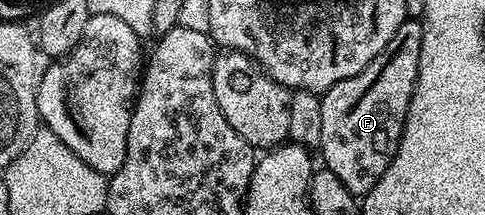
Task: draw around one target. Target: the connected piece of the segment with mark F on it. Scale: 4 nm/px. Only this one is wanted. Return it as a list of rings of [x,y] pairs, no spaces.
[[[408,20],[397,28],[393,40],[381,48],[381,52],[357,76],[349,76],[349,80],[341,80],[333,84],[322,95],[321,104],[321,144],[317,147],[318,153],[323,153],[322,165],[349,188],[349,192],[356,196],[367,194],[377,180],[389,168],[395,150],[405,128],[405,120],[409,112],[411,97],[417,85],[419,65],[421,64],[421,36],[423,23],[419,20]]]

